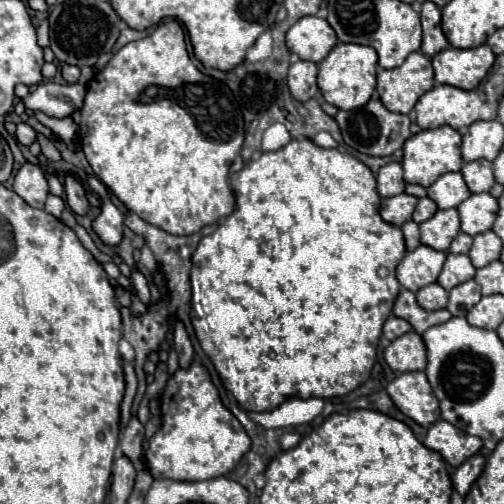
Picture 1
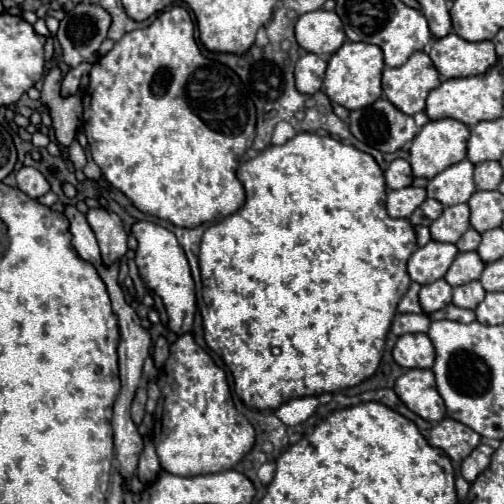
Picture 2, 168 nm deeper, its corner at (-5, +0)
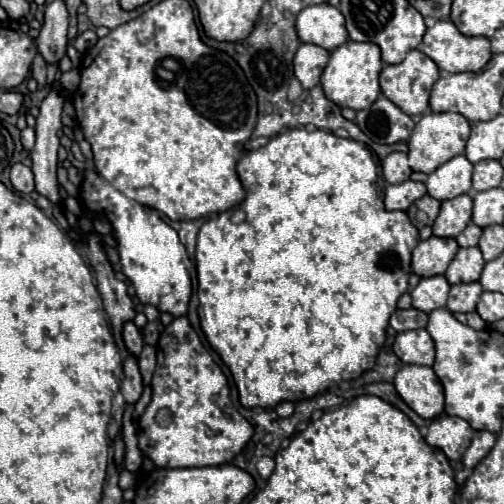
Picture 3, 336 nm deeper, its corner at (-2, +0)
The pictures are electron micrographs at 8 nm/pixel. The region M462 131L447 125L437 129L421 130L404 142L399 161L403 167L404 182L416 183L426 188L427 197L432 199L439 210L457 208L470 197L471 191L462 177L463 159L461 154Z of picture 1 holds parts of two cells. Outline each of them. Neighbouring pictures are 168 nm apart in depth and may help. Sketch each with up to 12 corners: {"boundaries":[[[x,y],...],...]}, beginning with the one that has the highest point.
{"boundaries":[[[447,125],[404,142],[404,182],[424,188],[461,172],[462,131]],[[461,172],[439,176],[426,192],[439,210],[471,194]]]}

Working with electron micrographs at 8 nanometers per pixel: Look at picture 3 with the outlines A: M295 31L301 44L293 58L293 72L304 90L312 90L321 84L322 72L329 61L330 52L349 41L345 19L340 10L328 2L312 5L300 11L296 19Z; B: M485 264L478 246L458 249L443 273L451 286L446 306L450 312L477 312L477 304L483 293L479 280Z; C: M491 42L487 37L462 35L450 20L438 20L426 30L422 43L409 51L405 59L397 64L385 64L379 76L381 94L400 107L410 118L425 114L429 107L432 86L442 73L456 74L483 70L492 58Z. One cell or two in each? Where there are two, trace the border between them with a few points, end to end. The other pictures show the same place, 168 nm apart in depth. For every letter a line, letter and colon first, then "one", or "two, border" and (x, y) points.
A: two, border (301, 43), (317, 44), (329, 52)
B: two, border (478, 282), (458, 282), (450, 285)
C: two, border (417, 48), (435, 64), (441, 73)

